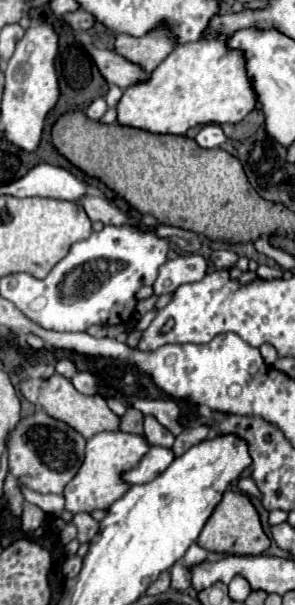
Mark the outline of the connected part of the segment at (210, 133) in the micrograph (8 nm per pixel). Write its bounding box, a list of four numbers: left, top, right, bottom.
[196,124,226,148]

